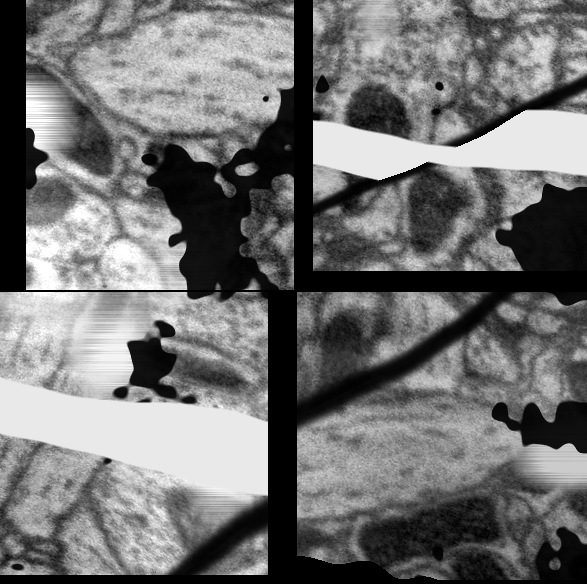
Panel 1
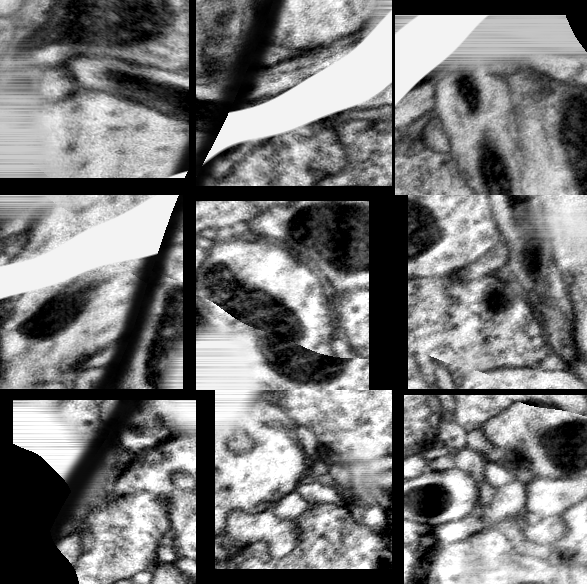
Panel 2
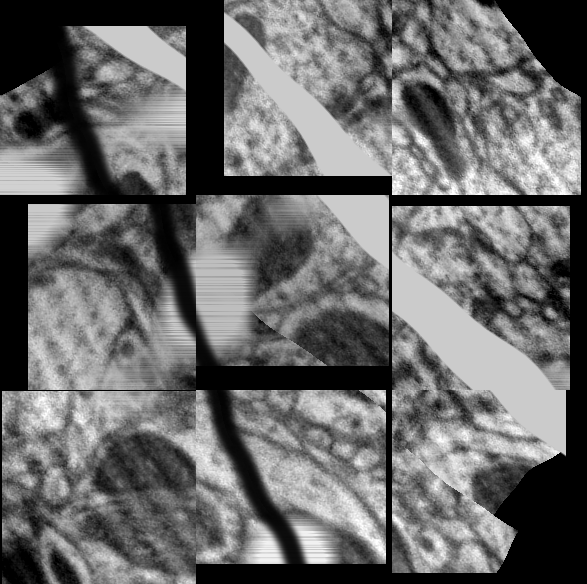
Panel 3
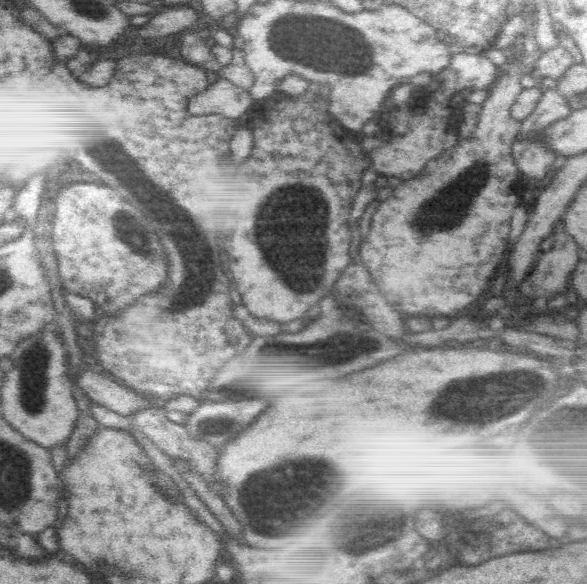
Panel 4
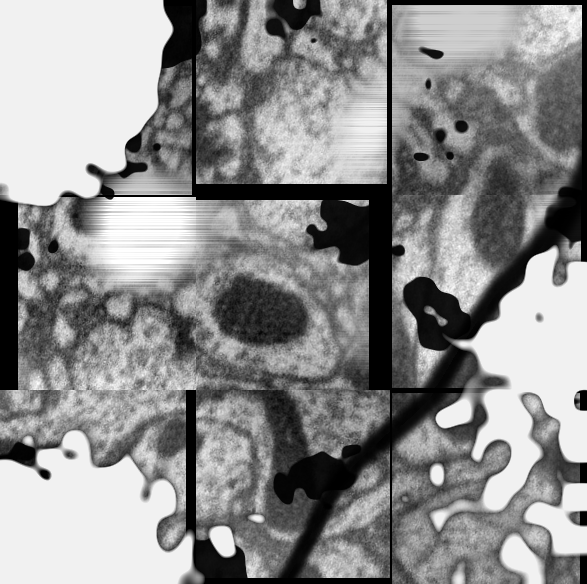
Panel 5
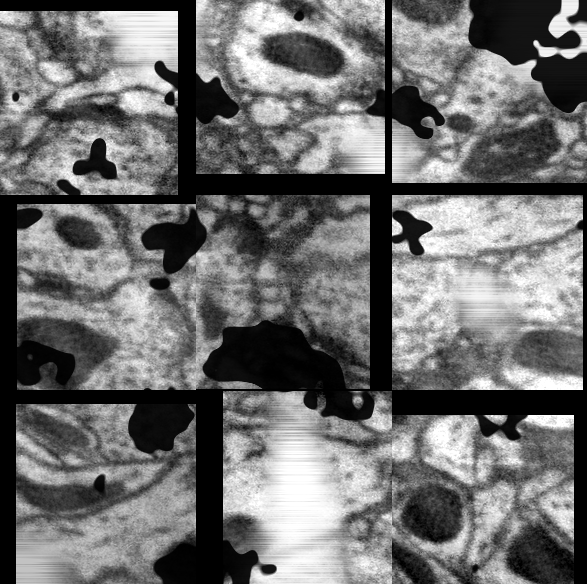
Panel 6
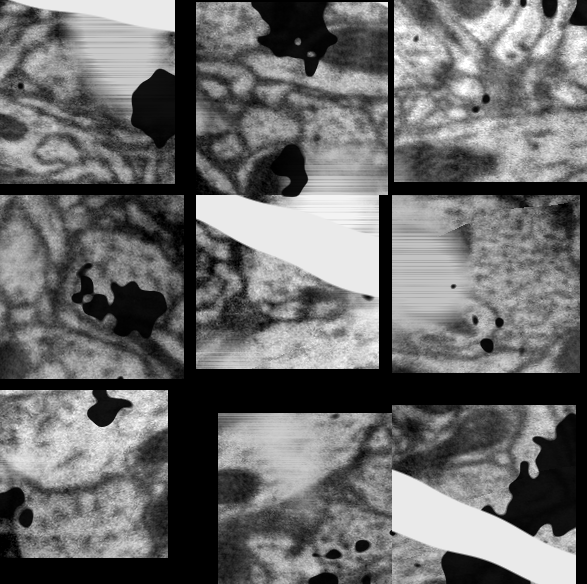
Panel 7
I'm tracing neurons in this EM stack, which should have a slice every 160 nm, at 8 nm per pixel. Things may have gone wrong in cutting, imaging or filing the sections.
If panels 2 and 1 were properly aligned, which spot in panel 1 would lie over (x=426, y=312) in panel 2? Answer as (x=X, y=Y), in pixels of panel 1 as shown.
(x=226, y=356)

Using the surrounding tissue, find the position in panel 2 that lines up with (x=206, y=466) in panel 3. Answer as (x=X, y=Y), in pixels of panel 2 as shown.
(x=149, y=86)

